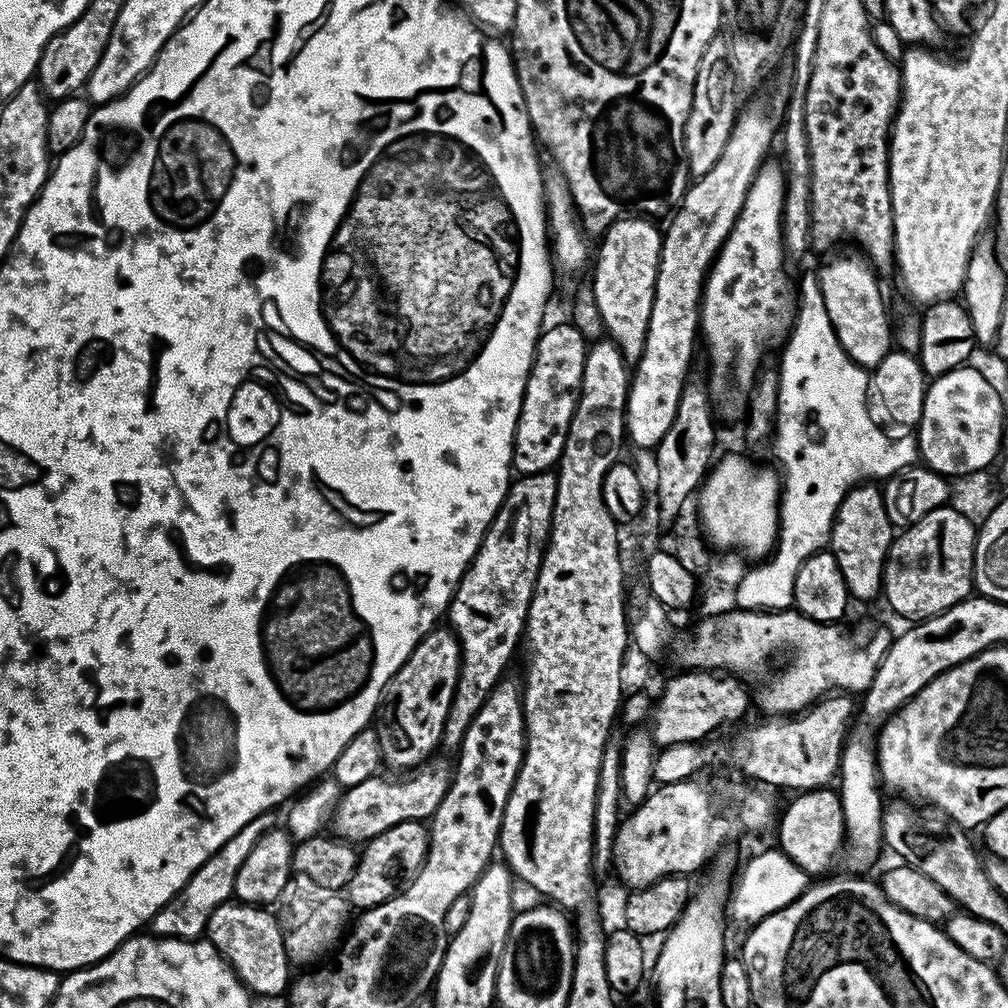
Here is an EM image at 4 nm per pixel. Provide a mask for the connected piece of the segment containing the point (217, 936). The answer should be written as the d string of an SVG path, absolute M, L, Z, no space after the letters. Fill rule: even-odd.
M239 902L218 905L208 919L206 940L217 953L222 950L238 952L238 958L230 958L227 963L249 989L256 988L260 984L262 995L281 995L280 997L289 991L290 965L284 949L284 935L280 933L280 924L276 921L275 915L267 907ZM254 936L268 936L268 940L262 946L262 944L256 944ZM252 948L254 948L254 954L252 954Z

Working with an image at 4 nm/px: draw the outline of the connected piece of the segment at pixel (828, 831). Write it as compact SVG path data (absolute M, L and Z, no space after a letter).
M821 786L815 790L804 790L788 804L784 813L779 813L780 844L779 851L789 856L806 874L824 872L832 864L840 844L846 840L846 825L844 823L844 809L840 803L839 795L831 792L831 787Z

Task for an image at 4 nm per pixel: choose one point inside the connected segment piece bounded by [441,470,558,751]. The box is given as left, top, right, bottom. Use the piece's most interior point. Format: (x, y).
(489, 609)

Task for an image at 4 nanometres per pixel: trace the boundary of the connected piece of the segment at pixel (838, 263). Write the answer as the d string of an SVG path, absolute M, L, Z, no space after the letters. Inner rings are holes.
M863 255L836 256L828 260L818 271L822 298L834 326L834 334L849 360L865 370L871 370L886 358L894 348L894 324L888 321L888 308L880 293L877 273Z

